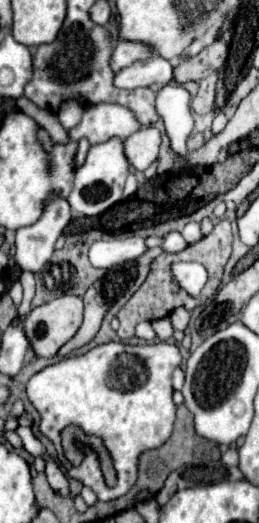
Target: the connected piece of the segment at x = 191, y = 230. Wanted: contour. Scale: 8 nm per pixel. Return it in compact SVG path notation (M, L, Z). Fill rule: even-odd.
M188 222L188 224L186 224L186 228L182 230L182 236L184 236L184 240L186 240L188 244L194 244L194 242L198 242L198 240L202 238L200 224L198 224L198 222Z

